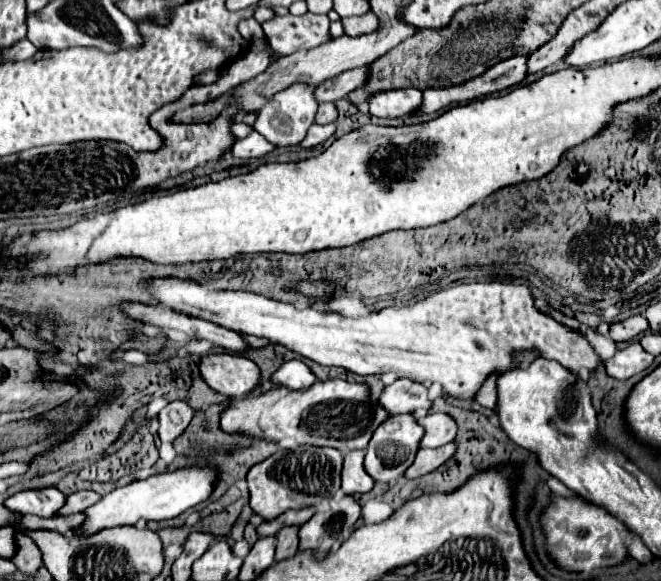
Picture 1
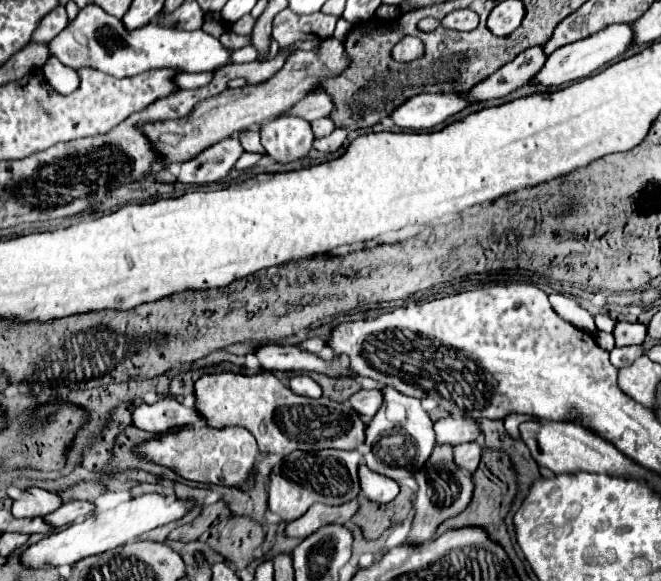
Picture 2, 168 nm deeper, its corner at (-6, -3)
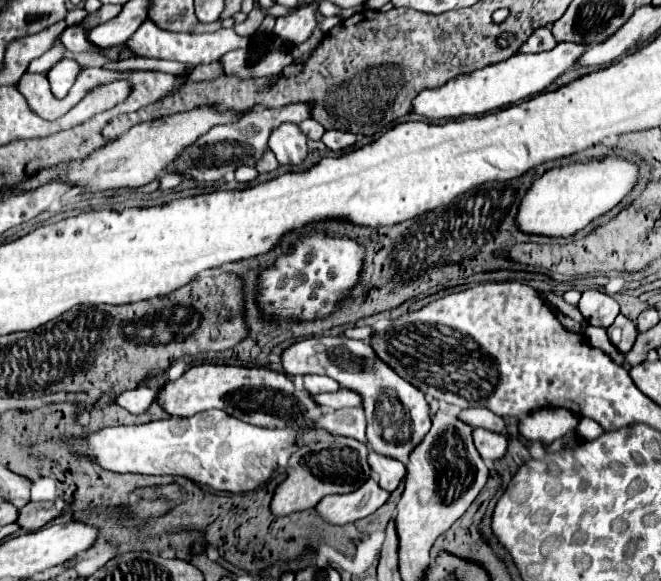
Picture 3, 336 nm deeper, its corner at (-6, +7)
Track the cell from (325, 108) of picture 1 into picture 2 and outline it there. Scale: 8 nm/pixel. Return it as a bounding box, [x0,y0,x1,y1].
[311,116,335,138]

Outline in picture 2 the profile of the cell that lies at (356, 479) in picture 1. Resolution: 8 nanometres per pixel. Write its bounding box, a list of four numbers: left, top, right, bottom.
[359,464,399,504]

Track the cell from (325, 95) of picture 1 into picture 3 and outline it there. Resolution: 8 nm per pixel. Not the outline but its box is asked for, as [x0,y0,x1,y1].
[169,104,309,182]

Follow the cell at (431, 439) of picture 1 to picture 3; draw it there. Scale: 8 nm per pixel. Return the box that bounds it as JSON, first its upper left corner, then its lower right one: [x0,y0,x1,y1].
[459,408,507,432]

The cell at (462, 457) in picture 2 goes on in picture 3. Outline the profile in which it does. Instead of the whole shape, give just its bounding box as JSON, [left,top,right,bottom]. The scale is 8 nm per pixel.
[473,428,509,460]

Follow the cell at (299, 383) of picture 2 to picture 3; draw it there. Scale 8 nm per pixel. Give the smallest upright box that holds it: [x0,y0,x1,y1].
[305,376,339,394]

